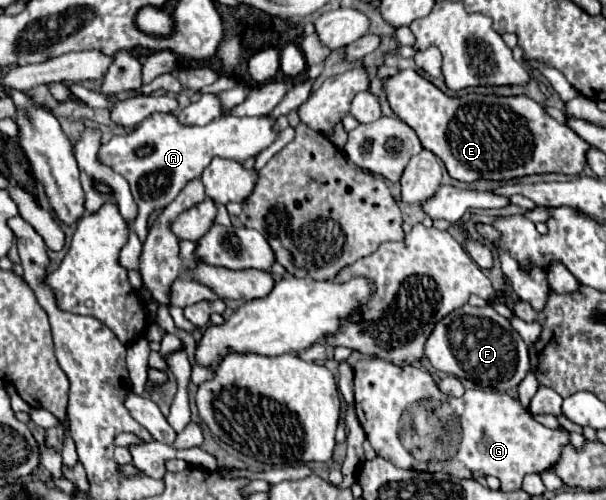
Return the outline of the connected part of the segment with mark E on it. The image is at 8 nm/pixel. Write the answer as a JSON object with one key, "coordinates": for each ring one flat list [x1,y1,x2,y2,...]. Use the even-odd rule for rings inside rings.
{"coordinates":[[399,70,395,76,383,78,383,90,395,116,417,132,423,148,441,158,449,176,455,180,509,180,543,172,579,174,587,164,585,152,589,150,589,144,569,126,551,118,541,104,527,96,499,98,467,94,463,100,449,98,415,70]]}

